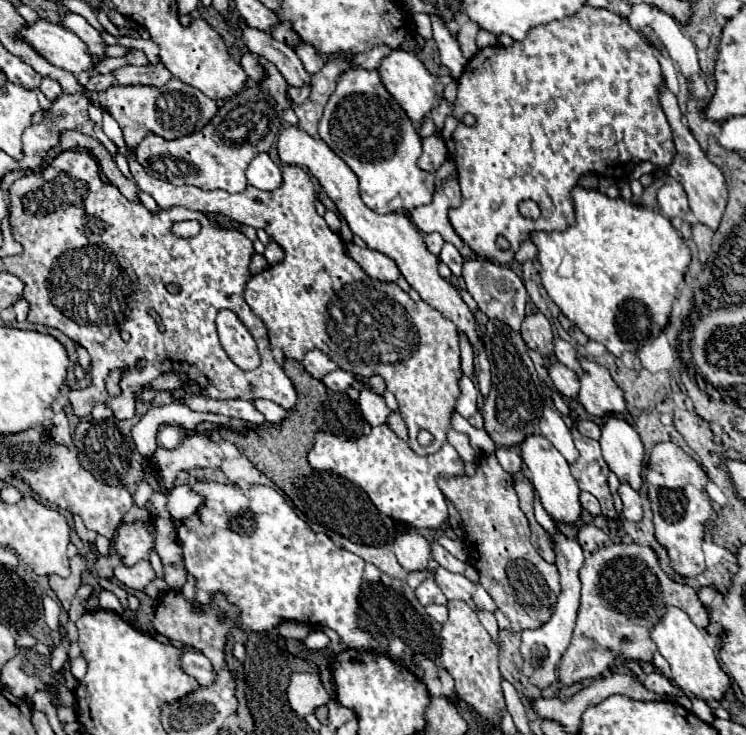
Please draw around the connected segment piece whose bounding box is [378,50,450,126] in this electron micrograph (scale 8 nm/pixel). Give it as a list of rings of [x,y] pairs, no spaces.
[[[394,50],[392,56],[388,56],[388,60],[384,60],[384,64],[380,64],[378,72],[380,72],[388,92],[392,92],[396,102],[406,110],[408,118],[418,126],[440,104],[440,100],[444,98],[444,88],[450,82],[448,76],[430,74],[420,58],[416,58],[410,52],[404,52],[404,50]]]

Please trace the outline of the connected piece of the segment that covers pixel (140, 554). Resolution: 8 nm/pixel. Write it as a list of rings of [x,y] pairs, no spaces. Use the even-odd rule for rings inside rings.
[[[122,524],[114,538],[116,554],[126,566],[148,558],[148,550],[154,548],[154,524]]]

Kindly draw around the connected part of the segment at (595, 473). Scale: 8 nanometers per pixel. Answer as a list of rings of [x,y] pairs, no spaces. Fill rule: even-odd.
[[[576,426],[572,428],[572,436],[574,436],[574,444],[580,452],[580,458],[570,466],[572,468],[572,476],[578,482],[580,490],[586,490],[590,494],[594,494],[600,500],[602,506],[602,514],[610,520],[614,520],[618,516],[614,502],[612,502],[612,492],[608,488],[608,464],[602,458],[600,452],[600,444],[592,438],[582,436]]]

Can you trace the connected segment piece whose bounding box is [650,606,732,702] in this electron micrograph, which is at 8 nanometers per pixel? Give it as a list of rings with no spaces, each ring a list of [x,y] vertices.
[[[670,606],[668,612],[664,614],[664,618],[658,622],[658,628],[652,630],[652,640],[658,646],[658,652],[668,660],[670,664],[670,672],[672,672],[672,680],[684,690],[684,692],[692,692],[696,698],[702,698],[706,702],[720,702],[722,698],[726,698],[726,694],[730,692],[730,678],[728,674],[720,668],[716,652],[712,650],[708,636],[702,628],[694,626],[690,616],[680,610]]]

